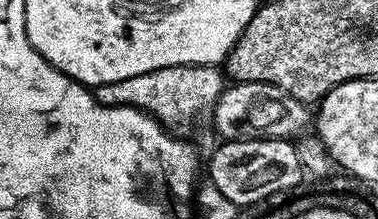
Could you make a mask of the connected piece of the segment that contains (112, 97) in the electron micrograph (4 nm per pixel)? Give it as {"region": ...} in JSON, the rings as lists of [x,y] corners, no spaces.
{"region":[[[176,66],[156,69],[130,79],[94,87],[96,99],[105,106],[131,106],[152,114],[173,132],[183,132],[204,107],[212,107],[225,87],[225,76],[216,66]]]}

